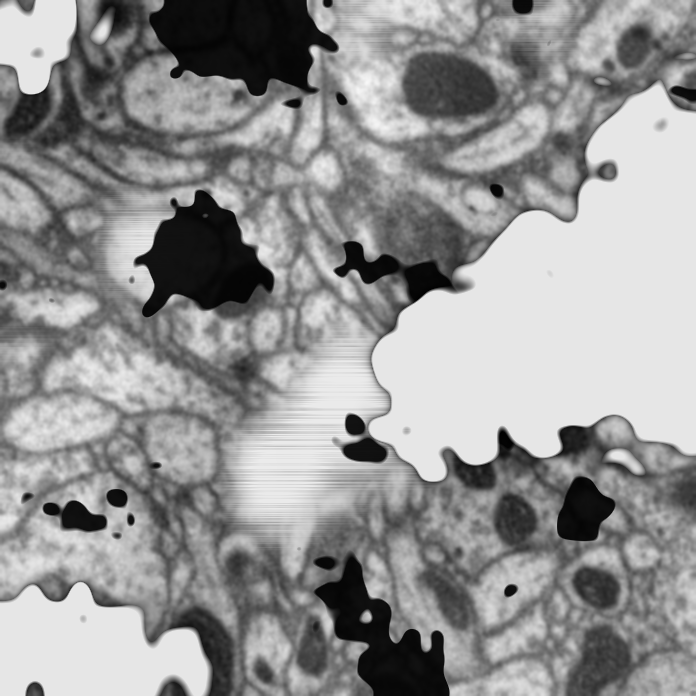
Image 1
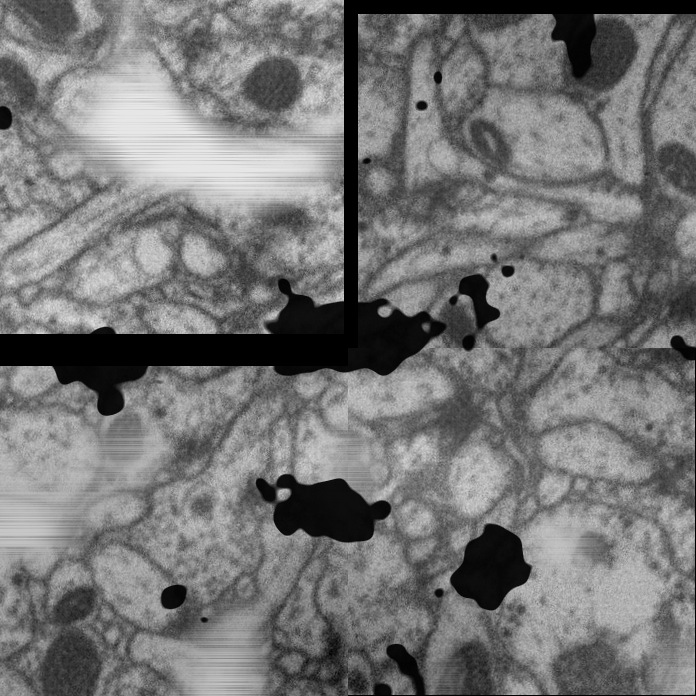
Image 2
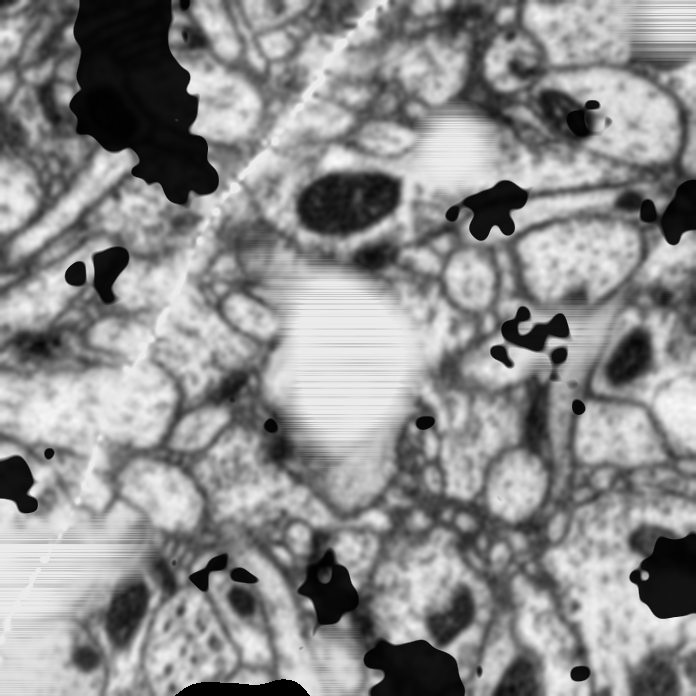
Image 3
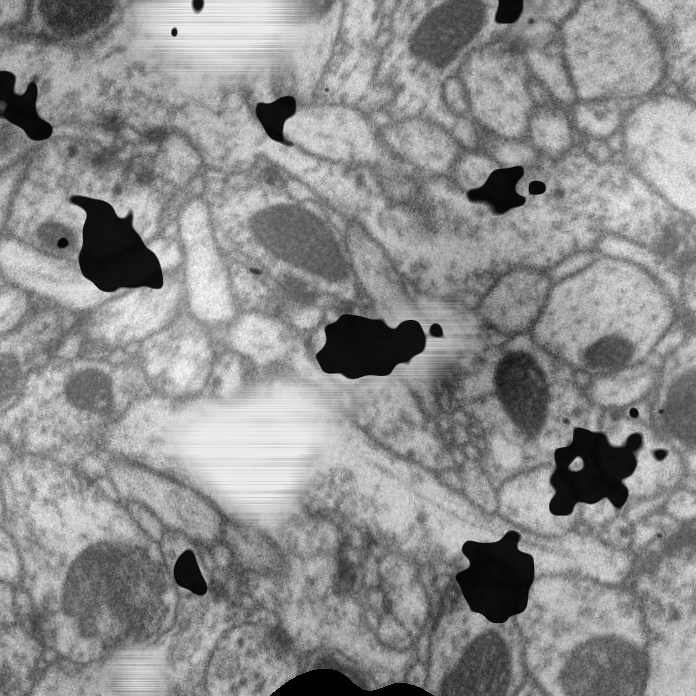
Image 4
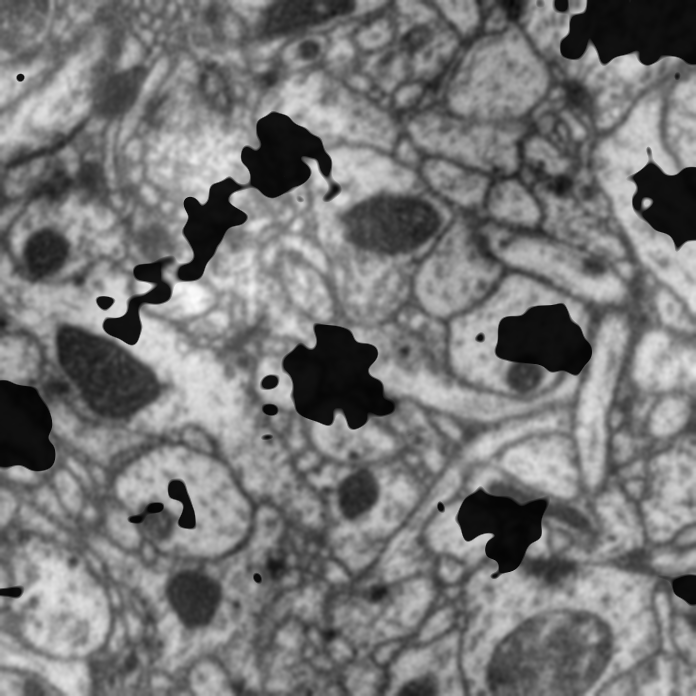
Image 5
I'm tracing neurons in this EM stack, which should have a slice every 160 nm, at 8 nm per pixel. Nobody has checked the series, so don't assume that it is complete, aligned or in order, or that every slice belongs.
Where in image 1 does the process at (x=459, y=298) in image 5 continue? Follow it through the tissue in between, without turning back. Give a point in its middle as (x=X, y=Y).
(x=266, y=328)

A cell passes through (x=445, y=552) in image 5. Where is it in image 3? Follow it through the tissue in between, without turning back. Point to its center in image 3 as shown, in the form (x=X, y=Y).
(x=516, y=484)

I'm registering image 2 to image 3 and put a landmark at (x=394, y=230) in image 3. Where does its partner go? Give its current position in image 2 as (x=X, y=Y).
(x=338, y=257)

